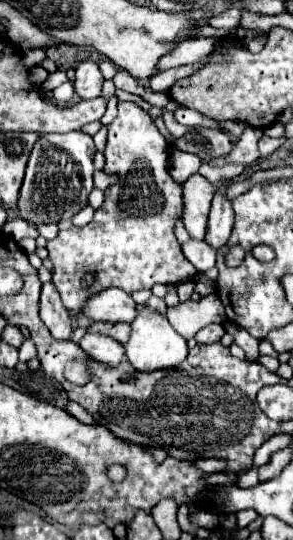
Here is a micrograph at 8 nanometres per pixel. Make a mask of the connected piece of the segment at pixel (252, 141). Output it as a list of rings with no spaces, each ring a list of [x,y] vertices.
[[[247,127],[243,131],[243,135],[235,141],[233,145],[233,153],[229,153],[229,157],[221,157],[209,161],[208,164],[213,167],[221,167],[225,163],[241,163],[245,167],[253,165],[259,159],[259,149],[257,149],[257,141],[261,139],[263,131],[255,129],[255,127]]]

